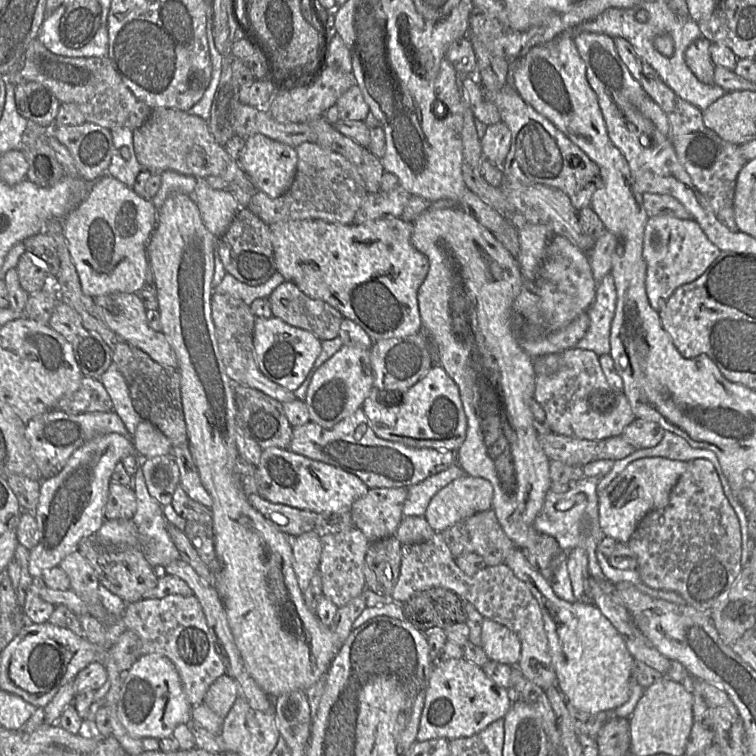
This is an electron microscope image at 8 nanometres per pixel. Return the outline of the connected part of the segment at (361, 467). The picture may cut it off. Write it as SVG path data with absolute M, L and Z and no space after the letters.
M358 409L330 429L312 421L293 428L288 449L354 474L369 489L409 487L456 463L455 451L415 448L379 438L362 409Z

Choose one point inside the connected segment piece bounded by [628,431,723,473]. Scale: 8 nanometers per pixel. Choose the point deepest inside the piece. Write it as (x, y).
(672, 446)

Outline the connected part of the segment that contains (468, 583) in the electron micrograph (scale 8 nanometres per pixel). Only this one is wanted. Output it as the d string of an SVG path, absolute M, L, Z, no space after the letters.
M441 532L417 544L402 544L402 561L398 582L390 595L394 601L405 602L416 592L430 587L443 587L470 602L484 617L508 627L520 639L521 657L516 666L538 687L557 686L548 639L544 628L542 609L529 587L516 577L505 563L487 565L474 575L465 574L442 538Z

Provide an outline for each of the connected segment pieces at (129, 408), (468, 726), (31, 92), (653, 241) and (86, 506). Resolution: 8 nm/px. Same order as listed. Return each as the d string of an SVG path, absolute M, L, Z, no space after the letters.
M113 362L99 380L111 397L112 411L119 415L133 437L142 418L133 407L129 388L123 374Z
M451 659L435 665L424 698L417 742L430 739L446 738L448 740L478 735L495 720L503 718L513 703L514 689L498 686L483 671L482 667L466 660Z
M36 82L14 85L18 112L27 120L42 127L49 127L56 121L61 102L46 87Z
M649 216L644 229L642 255L647 265L645 284L651 307L659 310L675 289L701 276L720 252L694 219Z
M118 433L101 435L78 448L57 475L41 481L39 501L33 513L38 541L30 550L28 566L34 579L58 567L64 557L78 550L81 540L93 537L99 531L106 520L104 510L113 470L127 455L137 455L130 438Z

